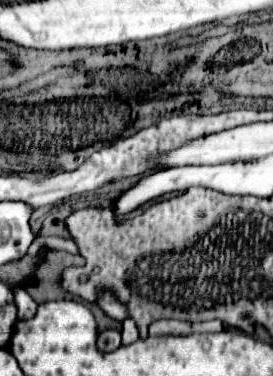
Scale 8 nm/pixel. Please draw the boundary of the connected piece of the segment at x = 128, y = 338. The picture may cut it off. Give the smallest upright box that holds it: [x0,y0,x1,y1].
[122,318,140,344]

